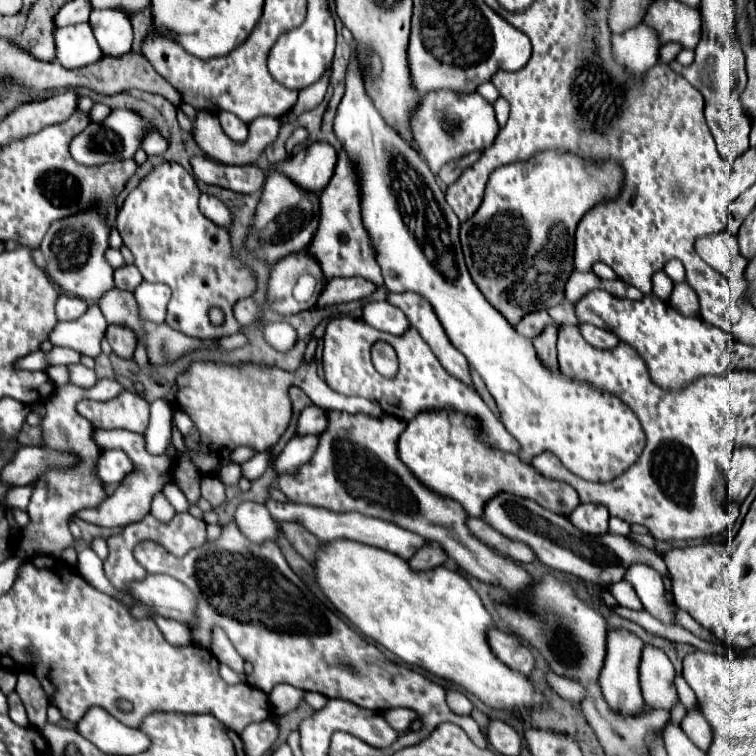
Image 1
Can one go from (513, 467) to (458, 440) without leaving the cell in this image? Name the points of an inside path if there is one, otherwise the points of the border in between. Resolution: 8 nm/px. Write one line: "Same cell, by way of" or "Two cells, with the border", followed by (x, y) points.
Same cell, by way of (501, 463)

